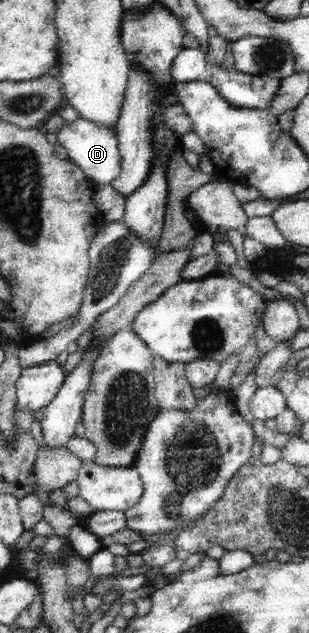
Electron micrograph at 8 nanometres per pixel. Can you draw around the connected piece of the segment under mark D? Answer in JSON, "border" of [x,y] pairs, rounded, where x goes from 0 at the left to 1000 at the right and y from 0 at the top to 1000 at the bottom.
{"border":[[[269,186],[207,193],[181,210],[188,226],[217,237],[220,251],[256,262],[301,288],[324,291],[356,291],[385,280],[392,270],[392,246],[375,213],[372,204],[314,197]]]}

